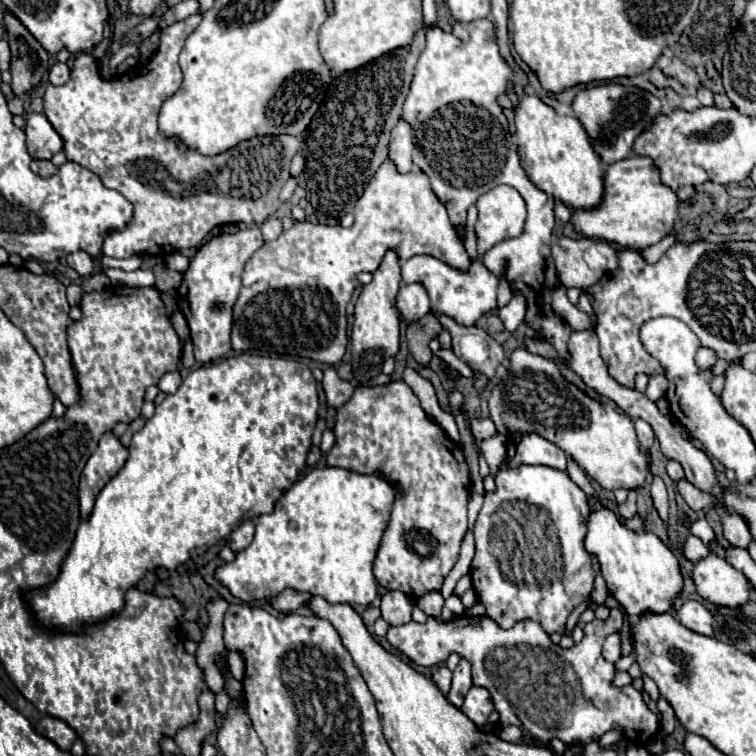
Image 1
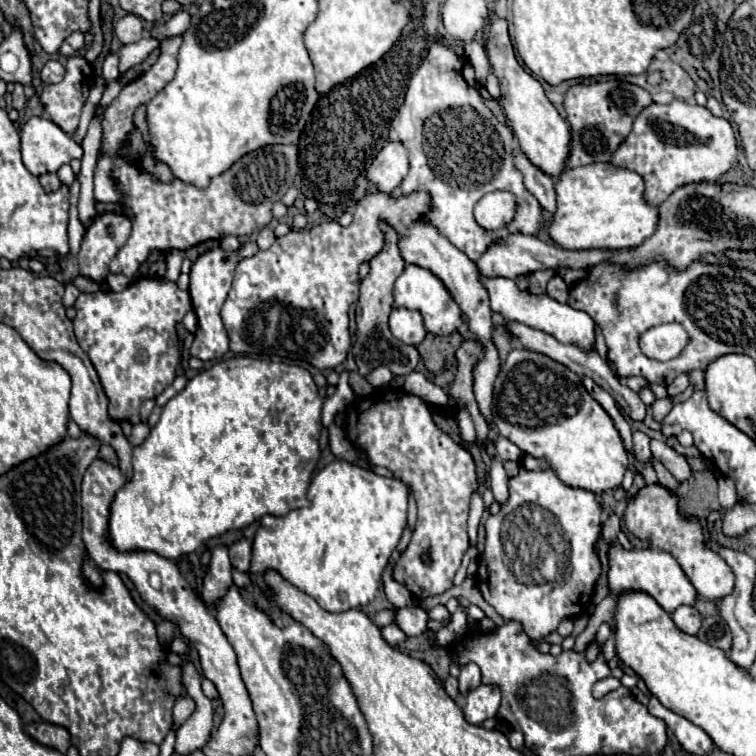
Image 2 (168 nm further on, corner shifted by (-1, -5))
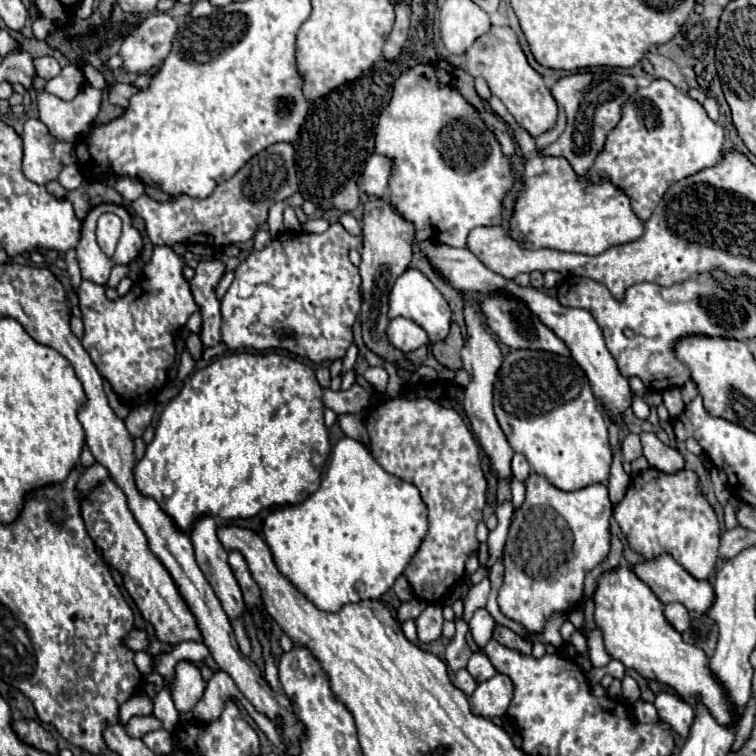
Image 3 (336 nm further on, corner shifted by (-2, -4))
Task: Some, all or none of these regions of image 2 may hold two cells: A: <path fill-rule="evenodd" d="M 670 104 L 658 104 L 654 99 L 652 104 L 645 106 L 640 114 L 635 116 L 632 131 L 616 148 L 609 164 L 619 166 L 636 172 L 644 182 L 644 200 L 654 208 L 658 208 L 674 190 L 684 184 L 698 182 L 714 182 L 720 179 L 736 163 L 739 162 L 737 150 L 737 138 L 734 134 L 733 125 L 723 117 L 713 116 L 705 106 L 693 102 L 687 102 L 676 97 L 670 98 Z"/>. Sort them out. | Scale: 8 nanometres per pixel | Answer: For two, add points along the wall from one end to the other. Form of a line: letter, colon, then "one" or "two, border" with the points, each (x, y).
A: one

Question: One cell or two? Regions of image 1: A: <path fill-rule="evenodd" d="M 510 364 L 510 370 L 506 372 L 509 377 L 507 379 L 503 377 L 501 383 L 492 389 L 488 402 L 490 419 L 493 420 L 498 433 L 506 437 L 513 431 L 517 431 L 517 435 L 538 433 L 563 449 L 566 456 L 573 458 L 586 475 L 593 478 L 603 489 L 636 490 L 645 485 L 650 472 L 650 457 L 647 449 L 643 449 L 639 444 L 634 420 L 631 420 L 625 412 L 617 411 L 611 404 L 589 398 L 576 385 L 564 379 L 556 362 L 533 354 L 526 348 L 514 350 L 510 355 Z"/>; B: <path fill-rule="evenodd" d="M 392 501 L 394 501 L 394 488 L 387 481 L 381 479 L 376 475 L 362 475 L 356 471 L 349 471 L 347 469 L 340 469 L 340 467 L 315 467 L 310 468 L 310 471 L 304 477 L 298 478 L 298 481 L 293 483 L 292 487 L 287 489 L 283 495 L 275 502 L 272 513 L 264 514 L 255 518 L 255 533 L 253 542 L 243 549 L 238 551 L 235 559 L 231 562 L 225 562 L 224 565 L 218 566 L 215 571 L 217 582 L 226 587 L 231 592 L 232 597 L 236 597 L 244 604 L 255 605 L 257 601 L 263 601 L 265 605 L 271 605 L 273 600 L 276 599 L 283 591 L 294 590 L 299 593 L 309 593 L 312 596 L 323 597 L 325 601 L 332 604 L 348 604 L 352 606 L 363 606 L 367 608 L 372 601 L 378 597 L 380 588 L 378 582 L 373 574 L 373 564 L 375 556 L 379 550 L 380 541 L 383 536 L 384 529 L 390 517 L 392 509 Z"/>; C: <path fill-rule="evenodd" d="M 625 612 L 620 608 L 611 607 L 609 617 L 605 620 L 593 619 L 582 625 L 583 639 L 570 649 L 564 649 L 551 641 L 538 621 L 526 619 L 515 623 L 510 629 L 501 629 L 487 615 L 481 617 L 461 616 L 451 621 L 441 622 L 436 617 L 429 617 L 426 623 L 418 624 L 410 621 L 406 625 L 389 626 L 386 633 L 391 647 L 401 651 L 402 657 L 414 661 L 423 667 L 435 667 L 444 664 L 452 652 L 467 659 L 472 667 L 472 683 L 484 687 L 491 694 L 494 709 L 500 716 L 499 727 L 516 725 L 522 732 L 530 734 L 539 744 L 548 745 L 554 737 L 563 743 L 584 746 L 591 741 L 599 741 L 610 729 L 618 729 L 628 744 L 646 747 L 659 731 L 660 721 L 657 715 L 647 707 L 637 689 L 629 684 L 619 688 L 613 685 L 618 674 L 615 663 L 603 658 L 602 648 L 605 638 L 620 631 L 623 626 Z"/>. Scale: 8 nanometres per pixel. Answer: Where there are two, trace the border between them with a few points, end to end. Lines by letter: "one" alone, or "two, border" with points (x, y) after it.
A: one
B: one
C: one

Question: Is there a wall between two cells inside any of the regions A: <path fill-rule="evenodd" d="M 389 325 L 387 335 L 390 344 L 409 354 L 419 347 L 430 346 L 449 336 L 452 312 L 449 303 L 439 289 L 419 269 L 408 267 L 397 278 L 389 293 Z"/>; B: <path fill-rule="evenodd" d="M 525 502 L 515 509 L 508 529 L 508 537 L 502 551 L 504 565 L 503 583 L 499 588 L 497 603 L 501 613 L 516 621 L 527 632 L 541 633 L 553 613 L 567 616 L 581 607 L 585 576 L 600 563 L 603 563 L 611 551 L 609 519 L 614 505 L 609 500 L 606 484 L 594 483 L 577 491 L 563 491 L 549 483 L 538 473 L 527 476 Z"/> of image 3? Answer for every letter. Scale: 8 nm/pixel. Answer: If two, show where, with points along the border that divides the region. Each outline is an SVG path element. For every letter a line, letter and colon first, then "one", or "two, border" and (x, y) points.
A: two, border (390, 319), (399, 315), (414, 320), (426, 333), (430, 343)
B: one

